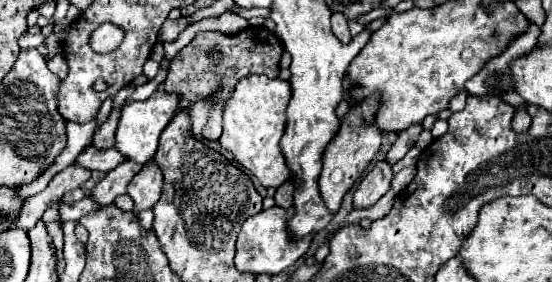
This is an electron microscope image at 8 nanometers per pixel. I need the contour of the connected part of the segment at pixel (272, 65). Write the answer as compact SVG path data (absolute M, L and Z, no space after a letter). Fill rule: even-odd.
M248 26L246 30L238 32L236 36L226 36L220 32L198 32L196 38L184 46L176 58L170 64L168 76L164 80L164 90L170 94L198 94L198 98L206 98L208 94L212 94L216 90L216 84L222 84L222 92L218 94L218 102L212 108L210 120L206 124L206 128L202 130L202 136L208 140L218 140L222 134L222 108L224 108L224 100L230 96L230 92L234 90L236 82L240 78L246 78L250 74L266 74L266 76L278 76L278 62L280 62L280 54L282 54L282 42L268 32L262 26ZM218 48L224 54L224 60L220 62L210 62L206 52Z

